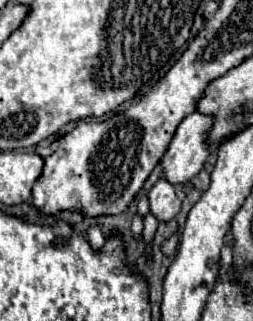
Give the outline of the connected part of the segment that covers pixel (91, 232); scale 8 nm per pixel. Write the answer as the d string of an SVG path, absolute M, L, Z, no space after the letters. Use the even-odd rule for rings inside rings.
M90 227L90 229L88 229L88 243L90 243L90 247L92 247L96 253L100 253L100 251L104 249L106 239L104 239L104 235L102 235L102 231L100 231L98 227Z

